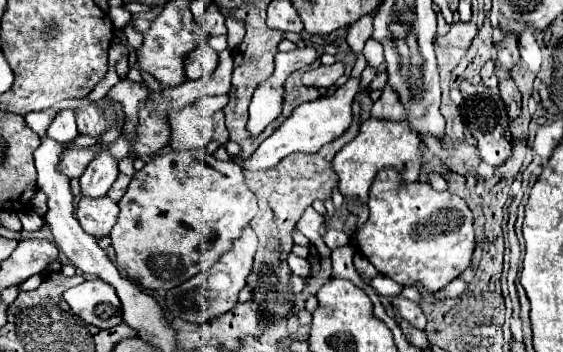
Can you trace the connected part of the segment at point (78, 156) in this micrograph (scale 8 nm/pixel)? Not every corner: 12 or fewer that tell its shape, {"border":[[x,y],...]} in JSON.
{"border":[[96,146],[64,148],[60,174],[80,178],[96,156]]}

